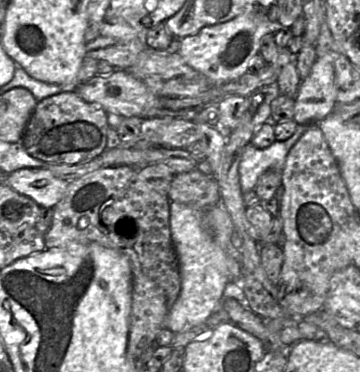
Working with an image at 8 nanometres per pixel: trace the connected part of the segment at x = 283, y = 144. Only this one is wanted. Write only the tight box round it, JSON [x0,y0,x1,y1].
[238,124,309,193]

